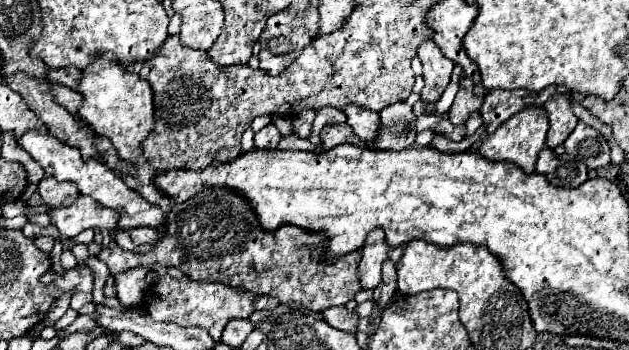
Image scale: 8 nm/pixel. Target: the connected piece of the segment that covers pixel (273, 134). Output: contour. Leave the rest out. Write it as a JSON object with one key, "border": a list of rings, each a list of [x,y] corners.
{"border":[[[273,124],[265,126],[263,130],[259,130],[255,134],[255,146],[257,148],[277,148],[279,140],[281,140],[281,134],[279,134],[279,130]]]}

